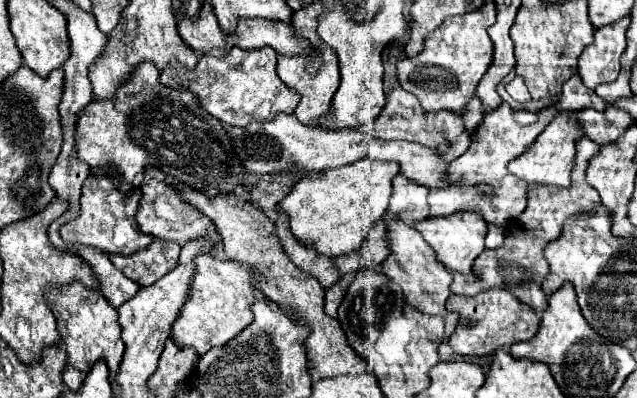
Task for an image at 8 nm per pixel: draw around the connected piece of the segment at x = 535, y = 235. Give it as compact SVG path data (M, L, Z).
M582 137L576 143L576 165L572 169L572 185L562 189L562 187L546 187L546 185L530 185L528 191L528 207L522 211L522 215L508 227L506 231L506 241L498 249L484 249L482 255L476 257L472 272L466 275L454 272L454 293L458 295L476 295L478 291L500 287L514 291L514 295L530 305L538 315L546 309L546 295L542 291L542 281L548 275L548 263L542 255L544 247L558 239L562 233L562 223L566 217L572 217L578 213L578 209L592 209L600 203L598 191L594 187L588 187L584 175L588 161L598 153L598 145L590 141L588 137Z

